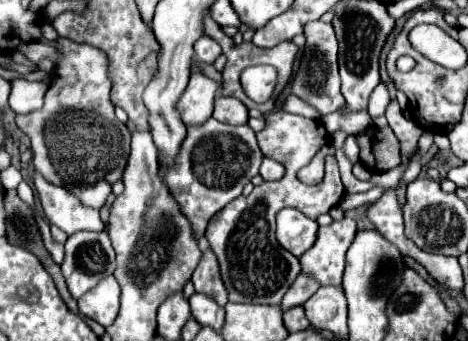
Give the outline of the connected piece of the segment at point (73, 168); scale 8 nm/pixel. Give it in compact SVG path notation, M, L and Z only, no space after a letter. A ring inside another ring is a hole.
M58 38L56 42L58 60L52 70L52 80L48 84L44 106L30 114L18 114L18 128L30 138L34 152L34 168L52 184L72 190L86 206L102 208L104 200L112 192L112 184L122 178L128 154L130 154L130 130L126 124L118 122L114 116L114 106L110 102L110 80L108 80L108 58L102 50L88 44L74 44L68 38Z

